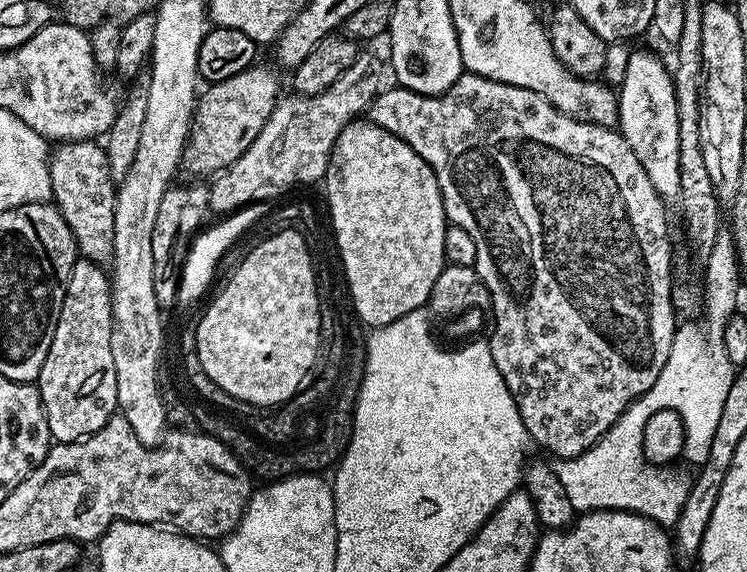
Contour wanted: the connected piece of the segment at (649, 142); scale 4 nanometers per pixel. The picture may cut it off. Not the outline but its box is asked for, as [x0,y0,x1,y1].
[618,51,679,202]

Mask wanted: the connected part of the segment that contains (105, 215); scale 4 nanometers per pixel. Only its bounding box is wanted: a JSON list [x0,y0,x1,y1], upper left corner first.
[49,140,117,261]

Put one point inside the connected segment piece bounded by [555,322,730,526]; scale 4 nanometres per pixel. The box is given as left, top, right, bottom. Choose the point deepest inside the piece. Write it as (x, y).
(694, 383)

